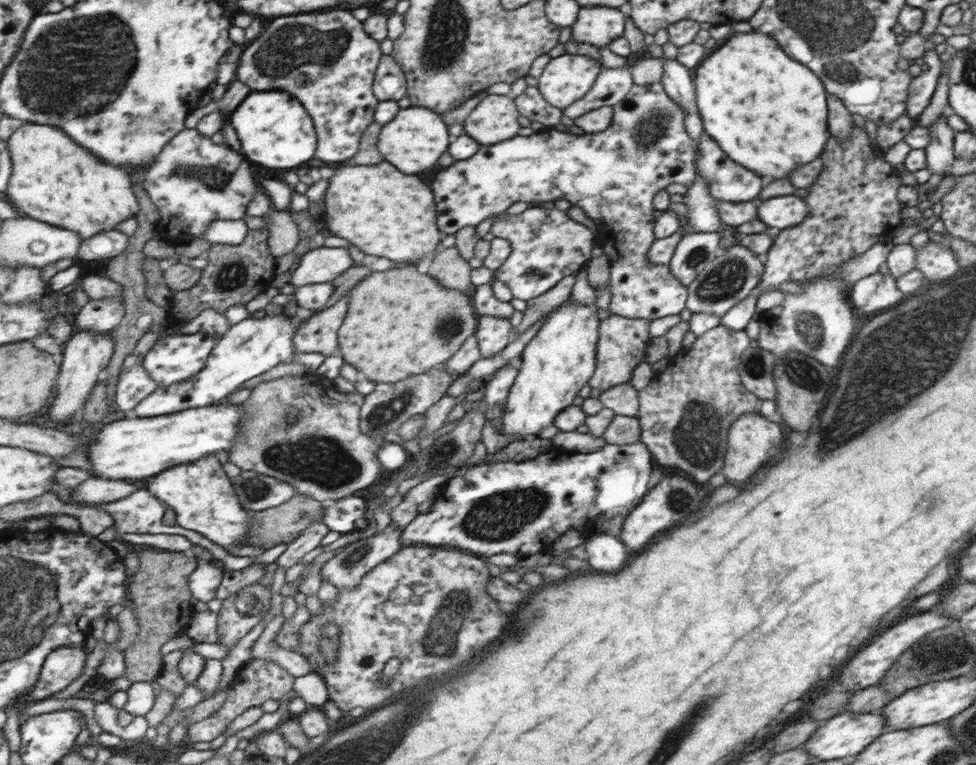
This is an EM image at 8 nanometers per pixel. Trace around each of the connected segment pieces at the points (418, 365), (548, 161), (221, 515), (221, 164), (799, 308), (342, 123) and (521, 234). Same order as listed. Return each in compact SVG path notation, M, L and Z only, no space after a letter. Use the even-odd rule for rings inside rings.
M405 266L399 270L373 272L351 288L349 314L343 328L339 329L339 342L345 360L359 372L363 372L366 379L374 383L394 383L447 361L467 337L476 336L480 318L473 304L471 291L463 293L453 288L441 288L429 276L419 274L415 266Z
M660 82L646 85L632 84L627 94L619 101L620 102L617 102L617 104L611 107L612 123L609 124L603 132L575 135L564 131L557 131L553 128L542 129L540 132L534 132L529 136L517 135L513 136L512 139L507 139L497 144L479 145L477 152L467 158L467 160L463 160L463 162L453 162L449 168L441 170L441 172L433 178L433 182L429 184L429 188L433 188L433 196L437 198L437 212L441 212L441 214L436 215L440 234L442 236L447 234L453 235L459 231L460 228L475 227L479 222L487 220L488 216L491 217L501 214L504 210L507 210L513 202L542 203L555 201L558 198L567 199L567 202L569 202L571 206L580 208L585 216L593 221L597 227L598 238L601 239L601 242L598 243L599 252L609 259L609 280L607 280L608 287L606 289L609 291L609 295L611 295L611 298L609 298L609 306L607 306L609 312L617 316L624 316L625 318L637 318L649 321L655 320L655 318L663 318L663 316L675 316L675 314L679 314L679 312L685 308L685 303L687 302L687 286L682 285L680 281L669 272L667 265L653 264L645 254L648 253L647 248L649 248L649 244L655 242L653 236L653 208L651 208L653 194L659 192L659 190L663 190L663 188L665 188L667 184L671 184L671 182L683 184L685 187L689 185L689 183L693 183L693 179L696 178L695 148L692 138L689 137L688 130L686 129L683 110L668 96Z
M211 456L162 472L153 477L145 489L151 490L157 499L161 499L174 511L178 526L201 534L223 549L249 545L249 532L255 512L241 504L232 480L217 458Z
M185 128L175 136L164 151L161 152L156 162L148 167L147 176L143 183L148 196L159 207L163 214L163 220L183 220L187 226L187 232L195 240L203 239L208 231L209 224L215 220L241 220L248 214L249 204L255 198L255 194L261 192L261 186L257 184L255 168L251 160L241 151L235 151L226 144L215 144L211 137L206 137L195 128Z
M875 243L864 254L841 263L833 273L801 282L800 293L783 294L781 303L761 313L757 346L776 357L787 355L788 352L801 352L825 366L837 366L847 344L853 340L856 324L852 307L845 302L845 290L841 288L851 288L856 280L877 273L879 266L887 262L889 252L889 246Z
M347 10L333 12L315 12L315 14L299 14L299 16L281 16L273 20L273 24L265 30L265 34L251 44L237 68L237 80L251 86L253 90L281 90L297 96L309 112L313 112L313 120L317 124L317 134L321 136L321 144L317 148L317 158L324 162L348 161L359 146L359 136L365 127L375 119L375 96L372 93L373 72L381 58L380 45L372 40L367 31L355 20ZM311 28L319 32L327 32L325 38L311 38Z
M529 207L519 214L503 215L491 223L494 237L509 242L510 252L494 270L494 278L509 288L512 298L528 301L543 295L565 276L581 268L591 258L593 232L557 208Z

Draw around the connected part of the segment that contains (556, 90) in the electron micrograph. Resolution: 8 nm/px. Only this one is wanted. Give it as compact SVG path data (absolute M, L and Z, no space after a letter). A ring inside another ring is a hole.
M565 52L549 59L536 88L547 105L563 111L591 88L597 72L599 66L592 57Z

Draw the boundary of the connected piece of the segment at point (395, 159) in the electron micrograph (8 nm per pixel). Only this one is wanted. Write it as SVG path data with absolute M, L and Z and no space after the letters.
M422 107L400 109L391 122L381 126L383 128L377 138L377 148L383 156L383 160L393 164L395 168L401 168L401 172L419 174L419 172L431 170L449 144L447 126L431 109Z

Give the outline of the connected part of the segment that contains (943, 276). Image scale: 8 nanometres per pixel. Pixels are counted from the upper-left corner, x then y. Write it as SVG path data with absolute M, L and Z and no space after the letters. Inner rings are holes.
M927 240L923 248L916 250L915 266L923 276L931 283L944 283L945 280L956 276L960 271L960 265L950 250L943 250L941 244Z

